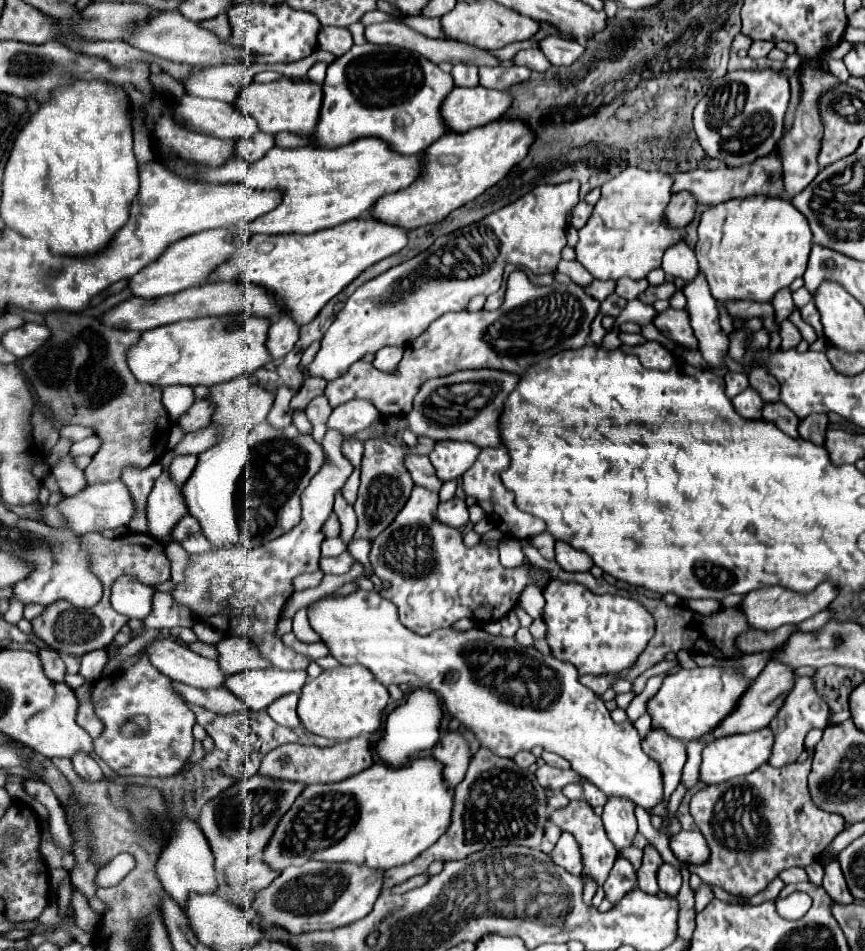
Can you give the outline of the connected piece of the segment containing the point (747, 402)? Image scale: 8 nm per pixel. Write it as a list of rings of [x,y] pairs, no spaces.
[[[748,387],[748,389],[742,391],[740,395],[736,395],[736,397],[732,399],[732,405],[734,405],[734,409],[736,409],[742,417],[746,417],[746,419],[762,419],[760,411],[762,411],[764,401],[762,401],[762,397],[760,397],[752,387]]]

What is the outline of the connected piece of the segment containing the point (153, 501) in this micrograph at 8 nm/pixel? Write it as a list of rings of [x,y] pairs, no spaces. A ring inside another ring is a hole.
[[[166,469],[154,483],[152,493],[148,495],[146,503],[146,517],[148,517],[148,531],[162,539],[168,535],[176,523],[188,515],[188,505],[184,501],[182,489],[174,483],[170,471]]]

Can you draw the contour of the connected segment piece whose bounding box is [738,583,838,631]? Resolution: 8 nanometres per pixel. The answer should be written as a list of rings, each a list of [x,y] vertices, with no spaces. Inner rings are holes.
[[[820,583],[820,587],[816,591],[812,591],[812,595],[792,595],[792,591],[784,591],[782,587],[766,587],[766,589],[756,589],[752,593],[746,595],[746,601],[740,603],[740,611],[746,615],[748,625],[752,629],[760,629],[760,631],[772,631],[778,629],[782,625],[796,625],[812,615],[816,615],[818,611],[824,611],[828,607],[828,603],[836,597],[838,591],[832,591],[830,583]]]

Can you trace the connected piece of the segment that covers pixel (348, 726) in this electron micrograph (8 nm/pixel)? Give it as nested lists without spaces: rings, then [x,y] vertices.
[[[340,665],[336,669],[322,671],[316,679],[304,685],[298,701],[298,717],[308,731],[334,741],[370,737],[382,723],[388,699],[388,689],[376,683],[374,675],[368,669]]]

